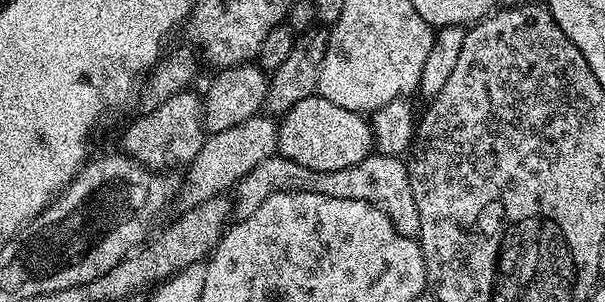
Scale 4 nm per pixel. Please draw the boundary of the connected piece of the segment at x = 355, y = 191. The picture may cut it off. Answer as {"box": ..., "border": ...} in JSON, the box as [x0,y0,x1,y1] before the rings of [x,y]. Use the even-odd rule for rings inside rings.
{"box":[234,155,420,238],"border":[[[274,155],[266,158],[262,166],[254,166],[246,178],[242,178],[234,189],[234,212],[243,218],[254,214],[258,206],[266,198],[276,192],[313,192],[326,194],[326,198],[350,198],[366,200],[381,208],[390,218],[403,236],[413,238],[420,235],[418,222],[418,205],[414,203],[414,190],[410,190],[407,163],[399,156],[367,156],[358,166],[350,166],[346,170],[310,170],[310,166],[298,166],[298,162],[290,162],[285,156]],[[236,195],[236,196],[235,196]]]}

